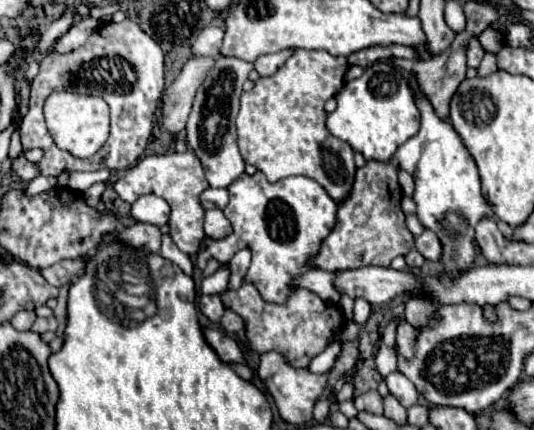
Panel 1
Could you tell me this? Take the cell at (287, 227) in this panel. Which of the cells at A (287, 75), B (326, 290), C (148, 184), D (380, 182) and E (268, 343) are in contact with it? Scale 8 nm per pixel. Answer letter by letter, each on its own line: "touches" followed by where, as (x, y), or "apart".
A: touches (299, 175)
B: touches (296, 276)
C: touches (199, 247)
D: touches (324, 237)
E: touches (264, 298)

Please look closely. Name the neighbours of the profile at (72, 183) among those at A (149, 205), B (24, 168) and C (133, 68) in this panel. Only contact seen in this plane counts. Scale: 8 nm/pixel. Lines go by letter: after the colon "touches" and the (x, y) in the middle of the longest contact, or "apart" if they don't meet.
A: apart
B: apart
C: touches (86, 171)

